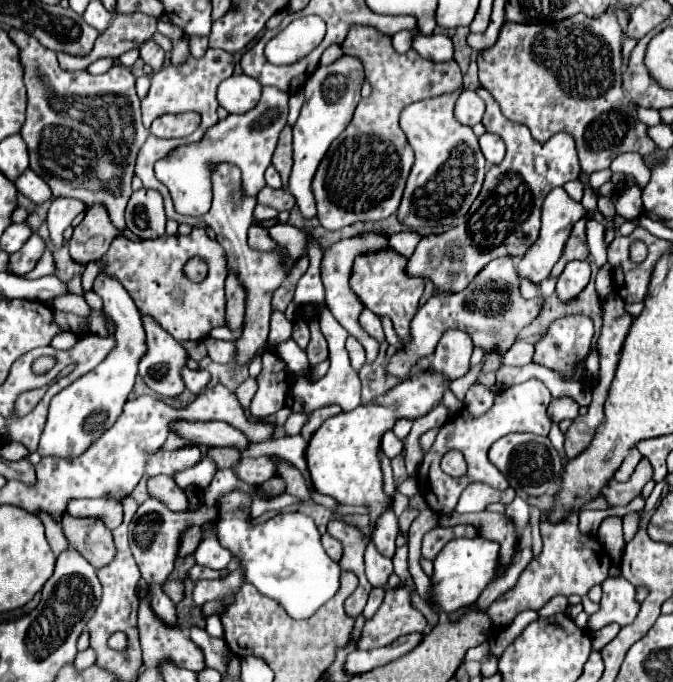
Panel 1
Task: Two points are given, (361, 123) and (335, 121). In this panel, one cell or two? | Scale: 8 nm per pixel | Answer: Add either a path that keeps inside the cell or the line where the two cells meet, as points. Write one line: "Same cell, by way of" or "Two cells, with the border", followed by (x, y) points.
Two cells, with the border (316, 172), (332, 142), (337, 137), (340, 137), (340, 134), (344, 133), (348, 124), (352, 121), (355, 109), (363, 96)

